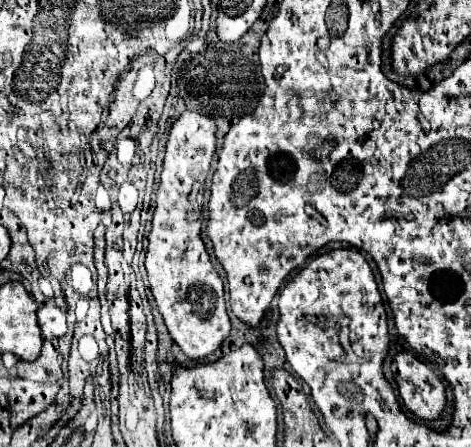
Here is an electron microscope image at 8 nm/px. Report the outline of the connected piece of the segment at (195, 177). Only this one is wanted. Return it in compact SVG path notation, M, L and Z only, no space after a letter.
M184 112L172 126L166 144L164 170L156 194L156 210L148 236L146 270L156 306L168 326L172 340L192 358L214 354L231 330L224 297L224 284L214 270L200 236L204 182L216 152L216 124L210 116Z

